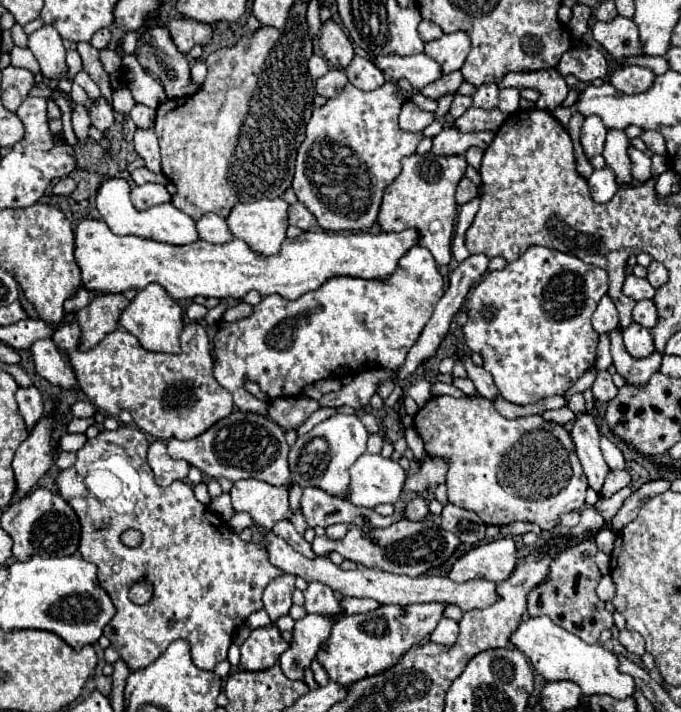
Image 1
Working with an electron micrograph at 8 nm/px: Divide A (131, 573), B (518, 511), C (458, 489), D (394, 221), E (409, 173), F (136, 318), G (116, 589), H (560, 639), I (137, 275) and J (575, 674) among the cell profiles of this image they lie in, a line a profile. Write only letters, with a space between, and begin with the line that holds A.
A G
B C
D E
F
H J
I

